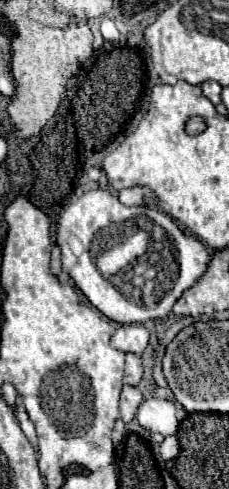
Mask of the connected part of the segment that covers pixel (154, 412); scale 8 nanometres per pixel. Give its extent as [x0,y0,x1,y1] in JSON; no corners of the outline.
[136,397,178,435]

